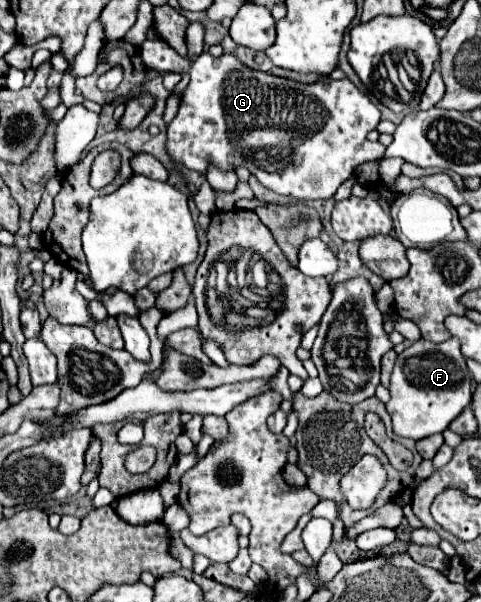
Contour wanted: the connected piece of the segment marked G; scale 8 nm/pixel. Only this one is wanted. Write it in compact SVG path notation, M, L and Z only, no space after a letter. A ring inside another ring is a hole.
M146 40L140 46L140 56L148 68L190 74L190 84L182 94L178 116L168 124L166 144L168 156L190 170L202 174L208 170L208 164L214 164L222 170L246 166L266 188L278 194L286 194L296 200L318 200L332 198L340 184L352 176L356 166L380 160L384 156L386 146L366 140L368 132L372 132L380 122L380 110L348 78L322 78L316 84L298 84L266 72L250 70L232 54L214 58L212 54L204 52L190 62L188 58L178 56L164 40Z

